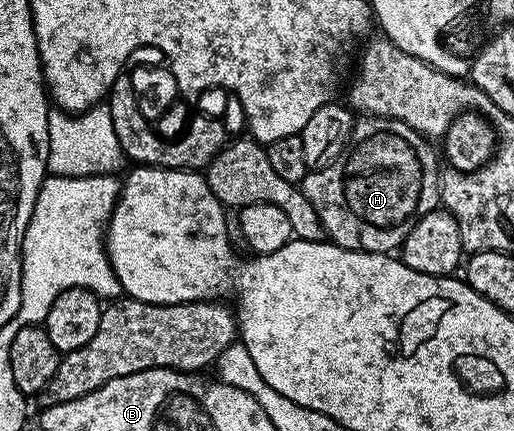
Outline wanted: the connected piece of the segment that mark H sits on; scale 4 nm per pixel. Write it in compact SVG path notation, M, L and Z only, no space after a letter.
M376 114L356 117L351 127L351 141L347 143L340 158L330 162L324 170L308 170L301 183L309 204L317 208L324 235L336 246L346 250L368 250L370 254L398 251L417 220L436 209L441 202L441 165L431 146L434 145L422 134L396 118L379 118Z

